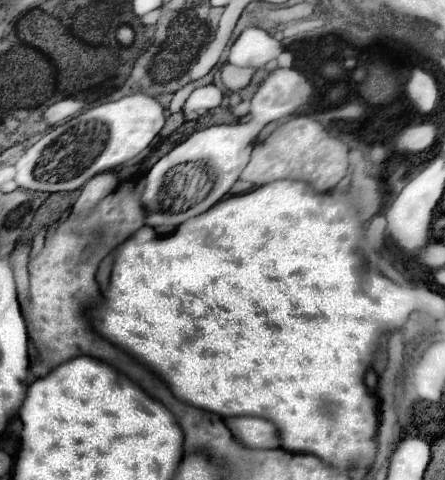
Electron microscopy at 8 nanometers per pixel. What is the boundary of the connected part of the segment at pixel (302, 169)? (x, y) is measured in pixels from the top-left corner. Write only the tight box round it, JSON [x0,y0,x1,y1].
[240,115,348,191]

